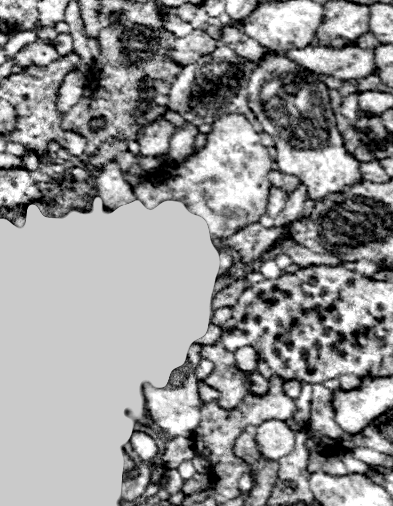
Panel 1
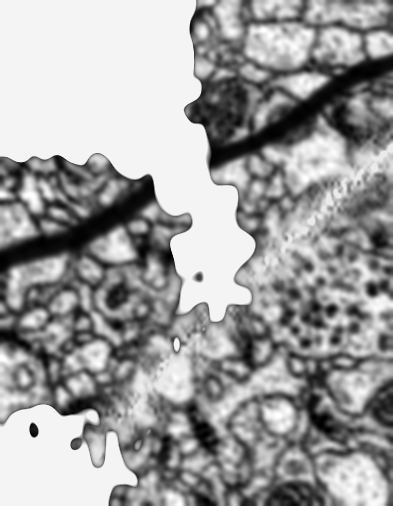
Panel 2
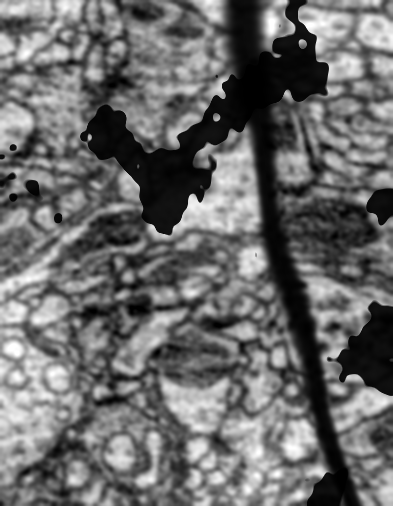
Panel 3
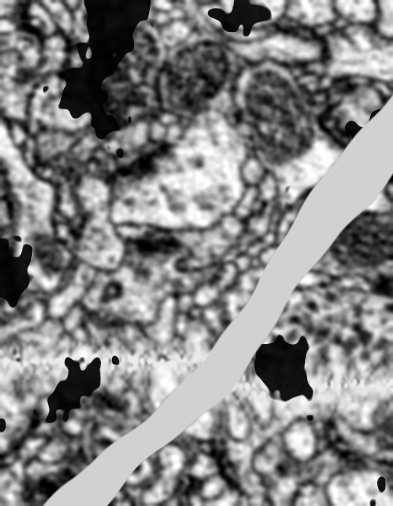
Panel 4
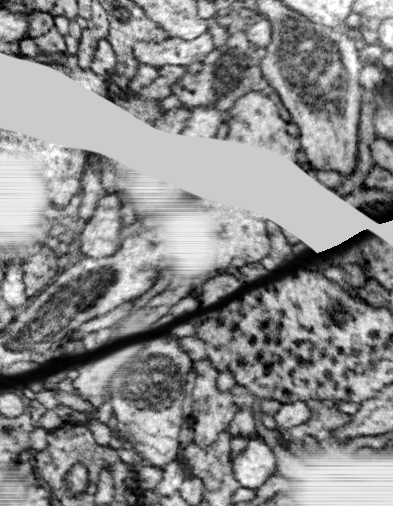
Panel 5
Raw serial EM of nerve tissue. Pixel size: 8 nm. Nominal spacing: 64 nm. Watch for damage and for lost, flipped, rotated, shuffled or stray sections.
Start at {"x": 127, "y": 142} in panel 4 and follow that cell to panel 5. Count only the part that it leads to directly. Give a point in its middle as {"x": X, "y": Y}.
{"x": 172, "y": 123}

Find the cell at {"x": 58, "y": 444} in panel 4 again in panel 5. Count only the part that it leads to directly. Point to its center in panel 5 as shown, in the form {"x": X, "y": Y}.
{"x": 35, "y": 504}

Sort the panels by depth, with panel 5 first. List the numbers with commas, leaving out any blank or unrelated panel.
5, 3, 1, 2, 4

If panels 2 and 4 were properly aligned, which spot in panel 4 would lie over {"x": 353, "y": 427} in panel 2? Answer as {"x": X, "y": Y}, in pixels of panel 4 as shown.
{"x": 365, "y": 449}

